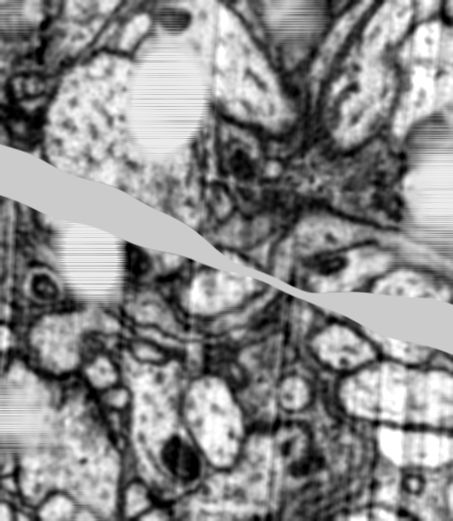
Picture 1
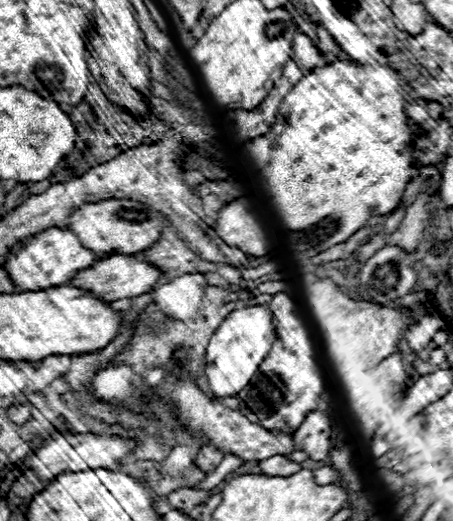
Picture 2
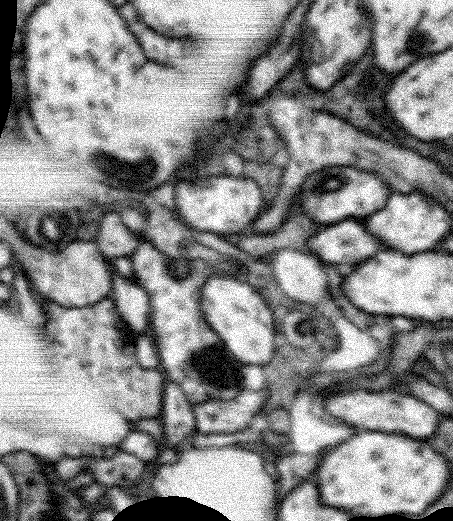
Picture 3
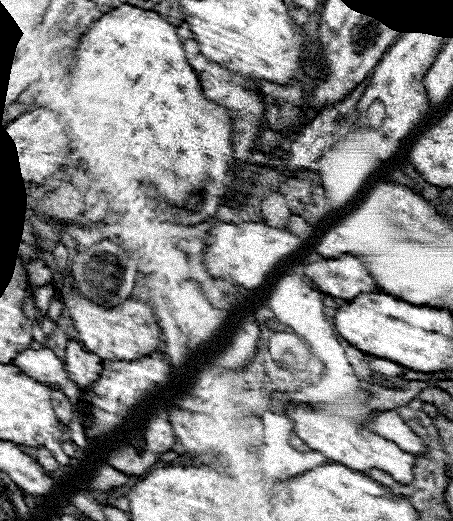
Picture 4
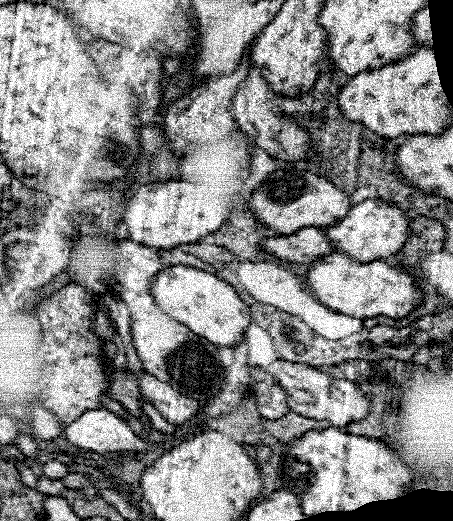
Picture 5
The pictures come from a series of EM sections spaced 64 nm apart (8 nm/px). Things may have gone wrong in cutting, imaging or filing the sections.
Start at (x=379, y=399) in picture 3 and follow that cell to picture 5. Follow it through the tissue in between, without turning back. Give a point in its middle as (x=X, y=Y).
(x=310, y=393)

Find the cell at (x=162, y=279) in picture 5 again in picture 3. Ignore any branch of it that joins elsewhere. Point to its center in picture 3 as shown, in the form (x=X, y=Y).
(x=236, y=311)

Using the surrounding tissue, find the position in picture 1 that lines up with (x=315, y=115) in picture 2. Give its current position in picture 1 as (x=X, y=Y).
(x=118, y=94)

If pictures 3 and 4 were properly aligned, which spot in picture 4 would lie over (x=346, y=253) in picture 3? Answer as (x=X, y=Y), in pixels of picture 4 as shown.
(x=349, y=287)

